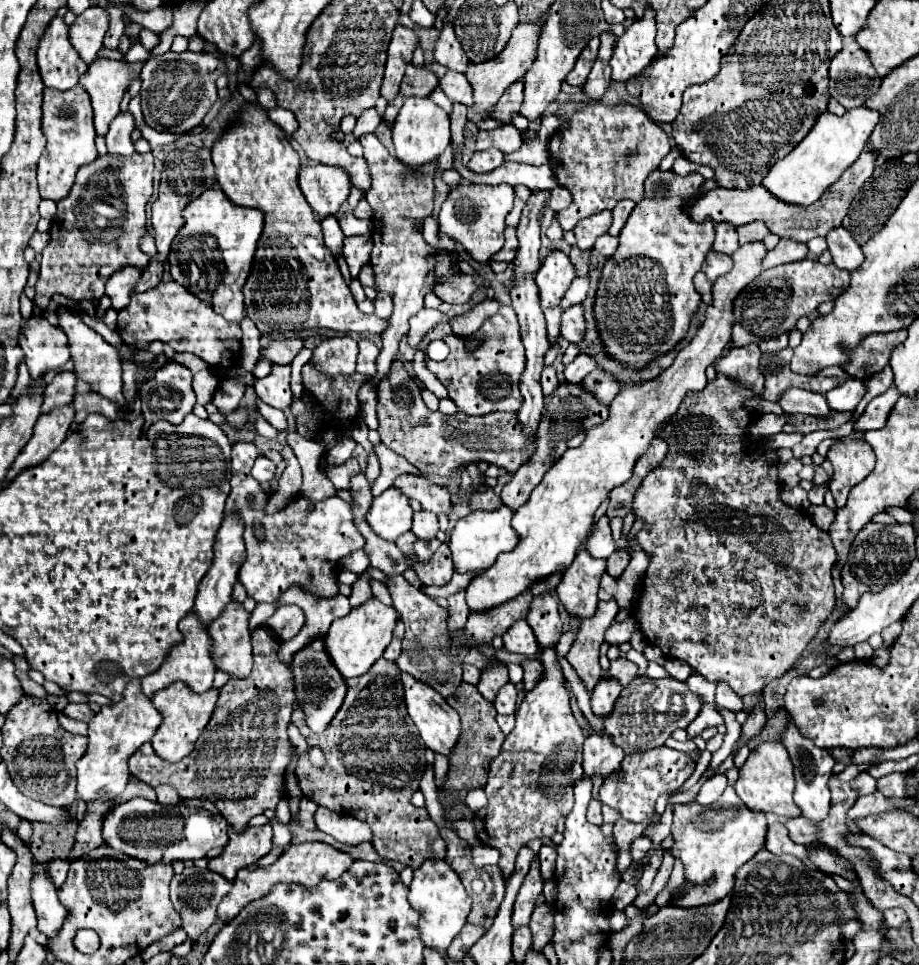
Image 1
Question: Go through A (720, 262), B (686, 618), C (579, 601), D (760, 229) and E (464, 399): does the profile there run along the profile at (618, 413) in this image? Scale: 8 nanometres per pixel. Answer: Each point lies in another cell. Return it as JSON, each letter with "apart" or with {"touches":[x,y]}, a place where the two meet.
{"A":{"touches":[729,271]},"B":{"touches":[665,425]},"C":{"touches":[572,560]},"D":{"touches":[751,242]},"E":"apart"}

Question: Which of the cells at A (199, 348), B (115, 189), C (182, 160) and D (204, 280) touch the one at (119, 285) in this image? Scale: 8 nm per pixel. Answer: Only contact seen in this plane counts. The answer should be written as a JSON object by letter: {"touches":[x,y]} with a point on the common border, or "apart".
{"A":{"touches":[128,302]},"B":{"touches":[116,272]},"C":{"touches":[138,280]},"D":"apart"}

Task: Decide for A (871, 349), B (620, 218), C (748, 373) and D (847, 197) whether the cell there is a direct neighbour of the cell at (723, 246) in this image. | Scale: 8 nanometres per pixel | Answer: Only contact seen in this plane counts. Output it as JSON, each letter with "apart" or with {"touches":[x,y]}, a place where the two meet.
{"A":"apart","B":"apart","C":"apart","D":{"touches":[725,222]}}

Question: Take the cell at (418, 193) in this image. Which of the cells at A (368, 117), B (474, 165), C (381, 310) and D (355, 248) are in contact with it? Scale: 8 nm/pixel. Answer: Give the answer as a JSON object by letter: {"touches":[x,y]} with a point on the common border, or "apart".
{"A":{"touches":[365,133]},"B":"apart","C":{"touches":[392,298]},"D":{"touches":[371,249]}}

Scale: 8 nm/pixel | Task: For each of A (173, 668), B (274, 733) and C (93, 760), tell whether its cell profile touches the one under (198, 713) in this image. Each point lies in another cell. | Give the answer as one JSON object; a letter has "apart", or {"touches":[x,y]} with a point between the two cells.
{"A":{"touches":[182,683]},"B":{"touches":[195,743]},"C":{"touches":[160,715]}}

